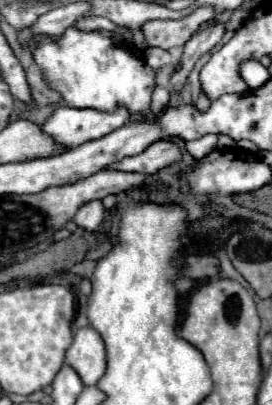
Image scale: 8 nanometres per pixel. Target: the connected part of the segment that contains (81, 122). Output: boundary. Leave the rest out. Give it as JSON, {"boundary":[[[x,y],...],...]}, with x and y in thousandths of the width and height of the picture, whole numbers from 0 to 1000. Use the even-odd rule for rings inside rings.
{"boundary":[[[210,264],[188,294],[158,309],[158,319],[217,358],[268,368],[438,319],[474,294],[482,294],[482,279],[467,264],[430,264],[415,279],[386,279],[357,269]]]}

